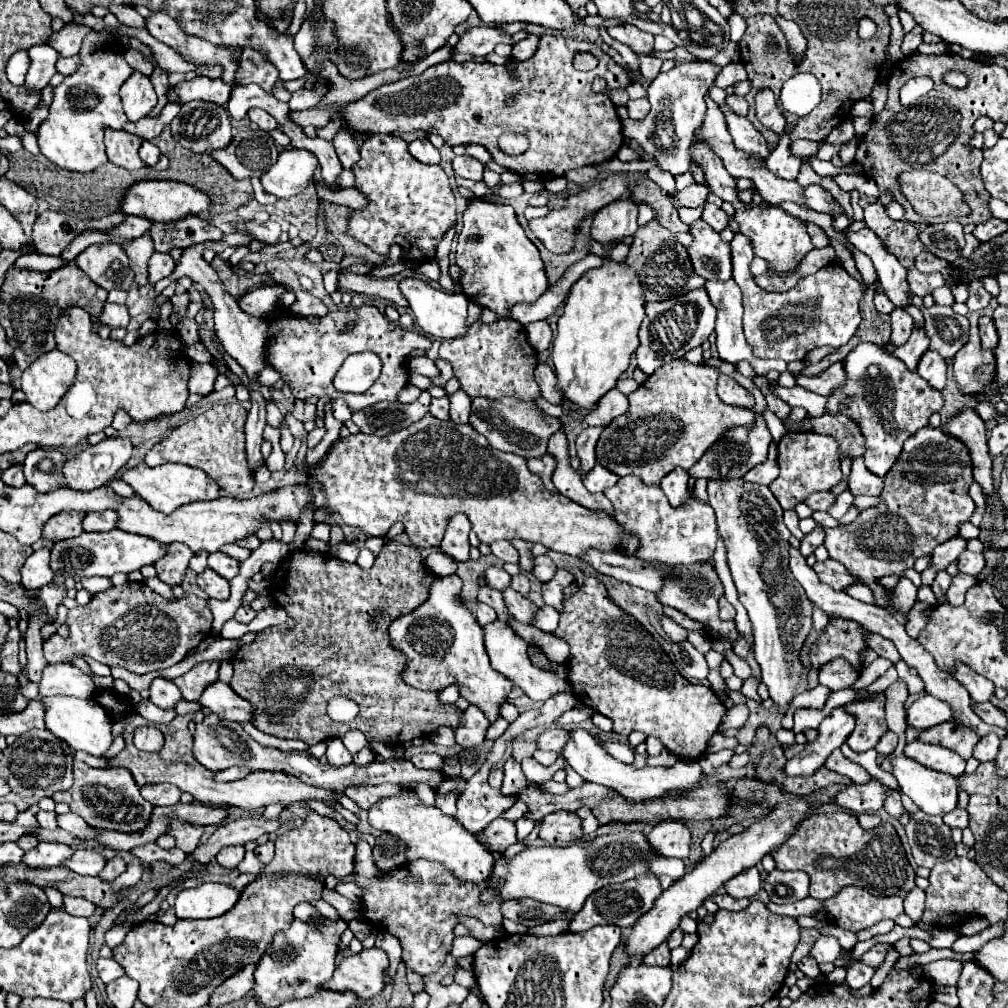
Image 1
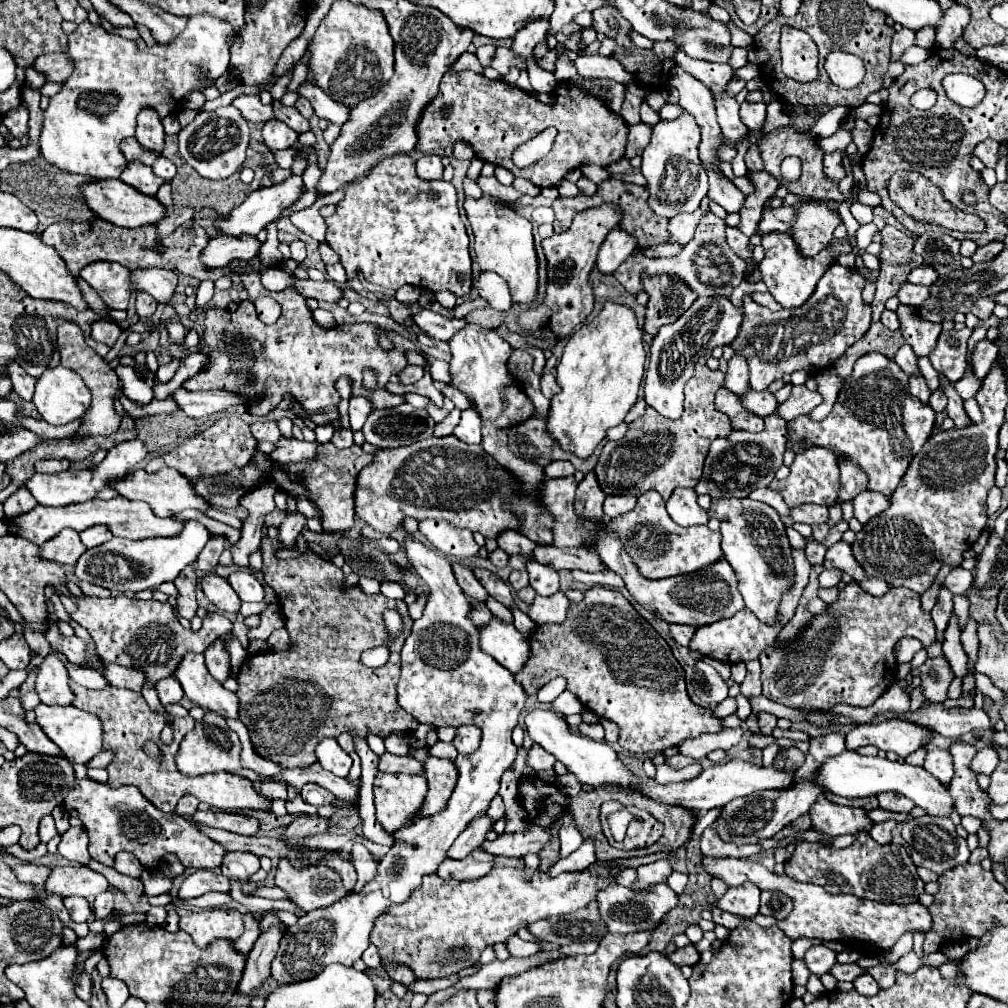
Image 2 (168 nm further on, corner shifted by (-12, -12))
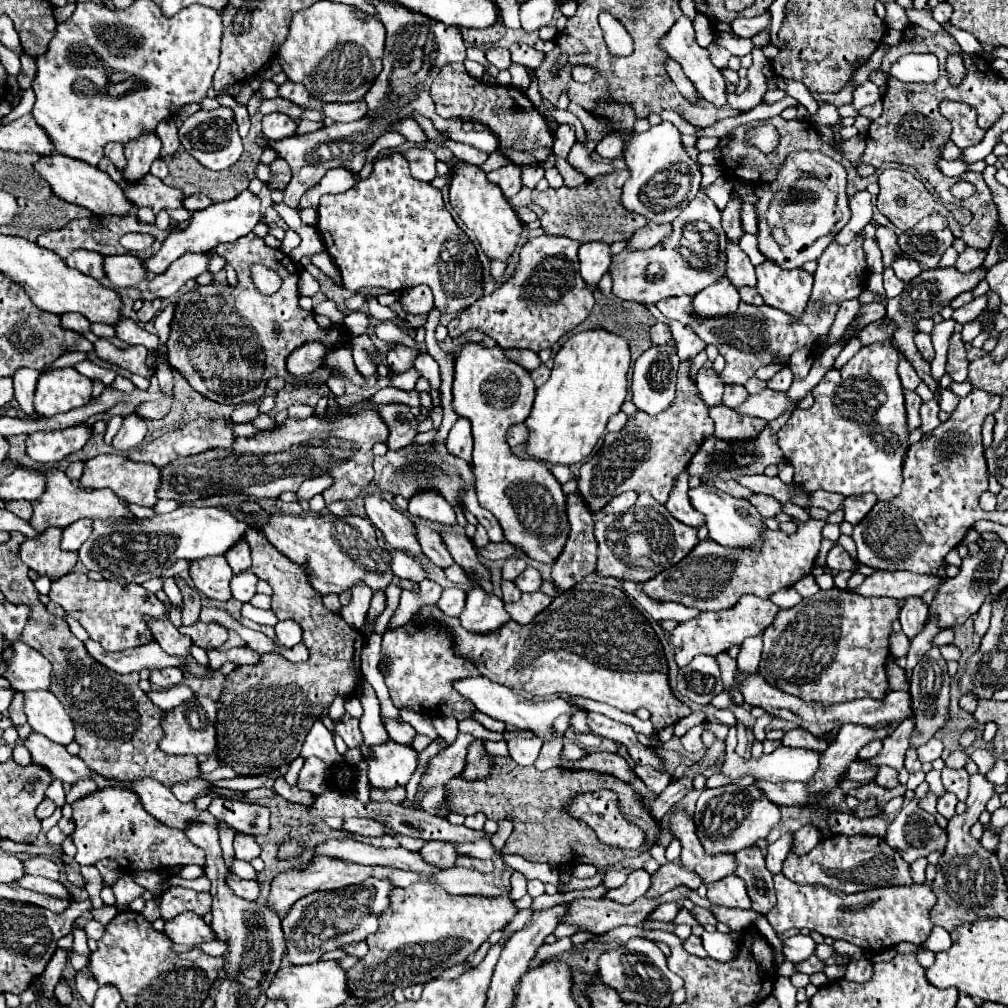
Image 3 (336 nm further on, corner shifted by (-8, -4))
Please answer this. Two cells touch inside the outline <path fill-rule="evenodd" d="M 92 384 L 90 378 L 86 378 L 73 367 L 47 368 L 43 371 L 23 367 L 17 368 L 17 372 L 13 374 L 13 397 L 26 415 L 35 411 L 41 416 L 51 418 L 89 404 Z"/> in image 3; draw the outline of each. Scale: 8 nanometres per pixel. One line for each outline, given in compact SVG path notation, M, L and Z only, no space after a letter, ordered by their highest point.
M17 368L13 374L14 398L20 404L20 409L30 415L35 411L34 395L41 371L32 368Z
M73 367L47 368L36 383L35 412L51 418L81 408L91 401L92 384Z

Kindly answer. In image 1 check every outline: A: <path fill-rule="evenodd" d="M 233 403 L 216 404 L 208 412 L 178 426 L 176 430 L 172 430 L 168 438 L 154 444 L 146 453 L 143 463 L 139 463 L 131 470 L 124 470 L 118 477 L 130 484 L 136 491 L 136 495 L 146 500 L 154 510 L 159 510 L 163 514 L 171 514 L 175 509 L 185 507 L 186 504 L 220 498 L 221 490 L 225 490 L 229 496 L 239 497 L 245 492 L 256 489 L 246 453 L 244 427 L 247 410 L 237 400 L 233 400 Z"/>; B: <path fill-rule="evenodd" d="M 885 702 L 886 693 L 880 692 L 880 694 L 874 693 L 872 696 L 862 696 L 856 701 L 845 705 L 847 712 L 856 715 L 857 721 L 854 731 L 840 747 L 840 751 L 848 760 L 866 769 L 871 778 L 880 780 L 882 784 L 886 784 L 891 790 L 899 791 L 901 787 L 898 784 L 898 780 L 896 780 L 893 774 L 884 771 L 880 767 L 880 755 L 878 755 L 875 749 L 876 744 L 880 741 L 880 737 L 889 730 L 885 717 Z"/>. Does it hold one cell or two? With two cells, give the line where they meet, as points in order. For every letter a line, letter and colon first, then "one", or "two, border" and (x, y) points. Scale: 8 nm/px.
A: two, border (143, 463), (153, 467), (162, 463), (177, 462), (197, 467), (214, 479), (221, 489)
B: two, border (845, 743), (855, 751), (861, 752), (871, 747), (874, 748)

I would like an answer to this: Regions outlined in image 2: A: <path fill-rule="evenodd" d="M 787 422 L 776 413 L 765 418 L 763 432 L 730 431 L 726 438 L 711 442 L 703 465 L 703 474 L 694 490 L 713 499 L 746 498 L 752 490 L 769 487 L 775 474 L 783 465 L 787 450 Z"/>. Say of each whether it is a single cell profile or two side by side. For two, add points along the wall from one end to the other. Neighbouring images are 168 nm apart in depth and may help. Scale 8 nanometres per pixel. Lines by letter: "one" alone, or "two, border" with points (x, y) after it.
A: one

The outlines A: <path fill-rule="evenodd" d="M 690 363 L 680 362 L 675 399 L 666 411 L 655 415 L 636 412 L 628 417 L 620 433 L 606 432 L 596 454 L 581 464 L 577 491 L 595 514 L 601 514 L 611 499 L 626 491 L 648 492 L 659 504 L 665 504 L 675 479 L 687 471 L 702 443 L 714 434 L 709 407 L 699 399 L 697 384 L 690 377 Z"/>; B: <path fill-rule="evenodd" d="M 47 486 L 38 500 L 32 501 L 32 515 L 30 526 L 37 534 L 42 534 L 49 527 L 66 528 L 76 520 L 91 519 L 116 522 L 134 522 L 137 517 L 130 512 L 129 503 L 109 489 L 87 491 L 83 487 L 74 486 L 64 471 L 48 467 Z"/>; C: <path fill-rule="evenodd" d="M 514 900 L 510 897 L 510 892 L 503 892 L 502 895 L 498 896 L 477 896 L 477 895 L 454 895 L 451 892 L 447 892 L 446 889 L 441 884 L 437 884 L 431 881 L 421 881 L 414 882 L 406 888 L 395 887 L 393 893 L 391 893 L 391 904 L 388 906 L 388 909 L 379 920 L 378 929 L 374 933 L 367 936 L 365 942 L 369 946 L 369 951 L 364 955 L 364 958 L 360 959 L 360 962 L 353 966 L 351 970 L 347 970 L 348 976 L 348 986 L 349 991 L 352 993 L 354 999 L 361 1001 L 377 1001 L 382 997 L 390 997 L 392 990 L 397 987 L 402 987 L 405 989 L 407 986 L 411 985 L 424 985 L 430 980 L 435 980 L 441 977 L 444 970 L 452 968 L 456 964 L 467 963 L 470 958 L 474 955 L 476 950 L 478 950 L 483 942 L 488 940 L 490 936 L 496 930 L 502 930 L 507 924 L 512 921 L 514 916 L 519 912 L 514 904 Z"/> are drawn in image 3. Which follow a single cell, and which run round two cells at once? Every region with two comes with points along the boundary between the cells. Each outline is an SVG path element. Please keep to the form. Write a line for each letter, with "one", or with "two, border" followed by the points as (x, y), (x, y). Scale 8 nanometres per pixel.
A: one
B: one
C: one

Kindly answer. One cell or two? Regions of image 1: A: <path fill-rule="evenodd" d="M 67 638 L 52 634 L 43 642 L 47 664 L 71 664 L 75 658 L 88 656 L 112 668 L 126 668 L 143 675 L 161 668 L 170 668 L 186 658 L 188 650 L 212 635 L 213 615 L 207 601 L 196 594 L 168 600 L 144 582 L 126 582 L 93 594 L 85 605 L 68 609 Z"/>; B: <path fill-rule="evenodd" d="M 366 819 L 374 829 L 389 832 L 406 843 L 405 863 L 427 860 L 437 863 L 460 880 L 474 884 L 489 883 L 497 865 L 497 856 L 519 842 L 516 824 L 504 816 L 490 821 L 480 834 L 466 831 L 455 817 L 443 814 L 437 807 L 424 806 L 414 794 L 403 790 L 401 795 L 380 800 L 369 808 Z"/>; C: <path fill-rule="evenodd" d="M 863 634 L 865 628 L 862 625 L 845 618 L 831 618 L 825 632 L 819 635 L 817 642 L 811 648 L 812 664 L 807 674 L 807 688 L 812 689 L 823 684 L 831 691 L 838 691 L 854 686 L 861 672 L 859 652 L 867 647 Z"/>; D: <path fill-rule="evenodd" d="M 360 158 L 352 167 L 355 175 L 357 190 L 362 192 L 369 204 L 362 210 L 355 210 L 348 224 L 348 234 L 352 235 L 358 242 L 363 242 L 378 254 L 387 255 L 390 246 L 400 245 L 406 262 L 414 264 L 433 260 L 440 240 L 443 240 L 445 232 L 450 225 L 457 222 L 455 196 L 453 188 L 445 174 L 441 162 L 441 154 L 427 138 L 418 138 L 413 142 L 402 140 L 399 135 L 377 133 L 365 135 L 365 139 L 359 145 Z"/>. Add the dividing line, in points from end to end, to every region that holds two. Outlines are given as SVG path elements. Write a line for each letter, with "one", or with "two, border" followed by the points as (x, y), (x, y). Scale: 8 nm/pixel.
A: one
B: two, border (477, 835), (477, 838), (496, 856)
C: two, border (859, 670), (843, 656), (837, 656), (824, 663), (818, 669), (817, 679), (819, 683)
D: two, border (409, 145), (408, 150), (417, 159), (425, 163), (439, 165)

